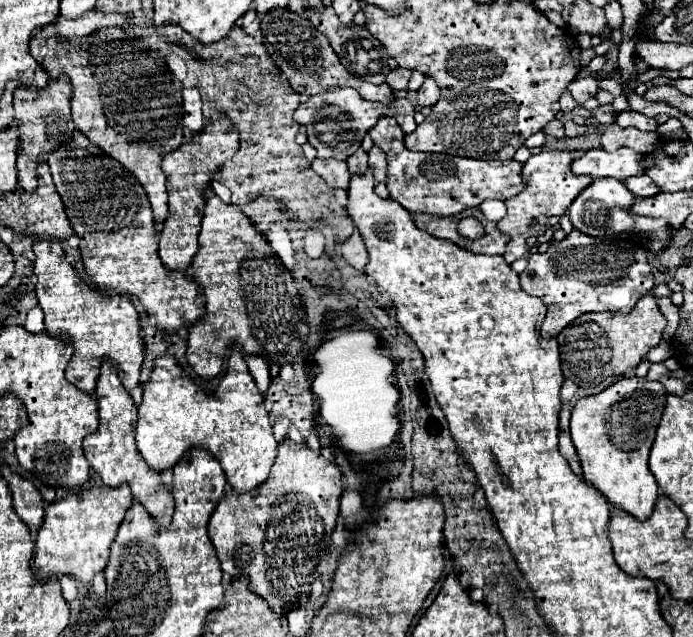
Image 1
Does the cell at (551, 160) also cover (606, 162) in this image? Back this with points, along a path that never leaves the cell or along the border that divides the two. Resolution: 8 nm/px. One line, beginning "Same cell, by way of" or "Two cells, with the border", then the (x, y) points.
Two cells, with the border (584, 151), (584, 155), (582, 157), (576, 158), (571, 163), (571, 171), (575, 175), (586, 175), (589, 177), (593, 177), (594, 180)

